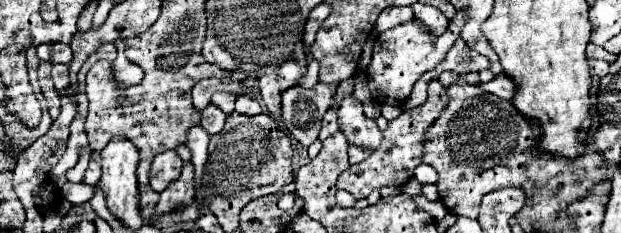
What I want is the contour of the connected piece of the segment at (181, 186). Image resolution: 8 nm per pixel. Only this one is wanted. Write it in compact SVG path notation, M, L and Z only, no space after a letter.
M185 161L181 175L175 181L171 181L165 191L161 191L161 199L155 207L155 213L165 213L167 209L177 209L179 205L189 205L193 201L193 171L193 163Z

